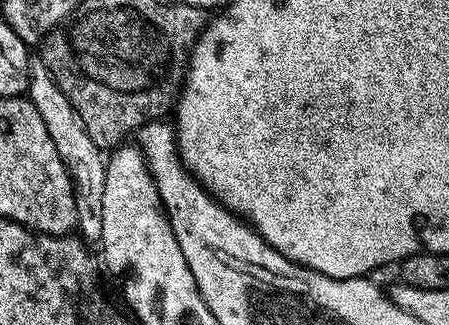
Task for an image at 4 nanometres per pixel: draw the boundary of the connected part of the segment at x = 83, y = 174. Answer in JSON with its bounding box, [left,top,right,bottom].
[28,57,107,244]

